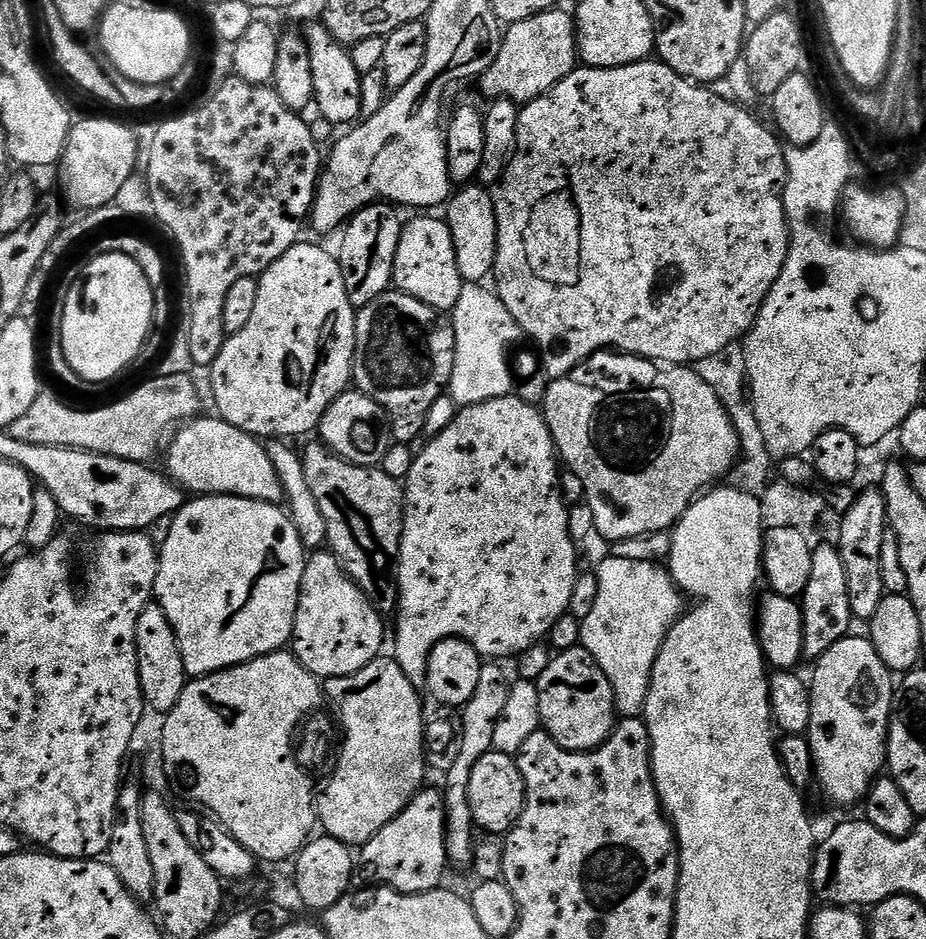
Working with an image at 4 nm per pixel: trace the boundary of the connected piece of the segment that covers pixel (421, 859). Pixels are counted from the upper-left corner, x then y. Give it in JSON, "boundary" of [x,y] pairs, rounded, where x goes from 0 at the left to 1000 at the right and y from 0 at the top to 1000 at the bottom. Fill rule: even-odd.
{"boundary":[[[455,842],[436,866],[421,876],[417,886],[419,900],[410,916],[423,924],[422,940],[434,950],[468,950],[481,940],[479,932],[484,929],[483,863],[478,847],[474,842],[462,842]]]}

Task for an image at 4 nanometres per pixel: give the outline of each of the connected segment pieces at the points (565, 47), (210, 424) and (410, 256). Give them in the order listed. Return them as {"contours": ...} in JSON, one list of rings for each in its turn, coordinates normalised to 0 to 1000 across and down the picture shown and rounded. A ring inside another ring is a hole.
{"contours":[[[[605,12],[582,13],[579,17],[556,22],[557,47],[550,46],[548,58],[541,58],[536,68],[521,81],[529,103],[550,103],[556,109],[581,106],[591,103],[596,94],[622,76],[624,26],[616,14]]],[[[225,442],[202,448],[187,463],[179,478],[186,510],[207,526],[288,529],[292,491],[286,470],[256,456],[245,445],[232,447]]],[[[454,228],[450,234],[436,239],[436,248],[430,260],[428,272],[428,294],[433,312],[445,315],[454,313],[454,318],[462,317],[462,324],[472,330],[488,330],[497,319],[497,311],[502,299],[497,296],[492,283],[492,268],[488,264],[488,244],[483,237],[470,234],[467,228]]]]}

